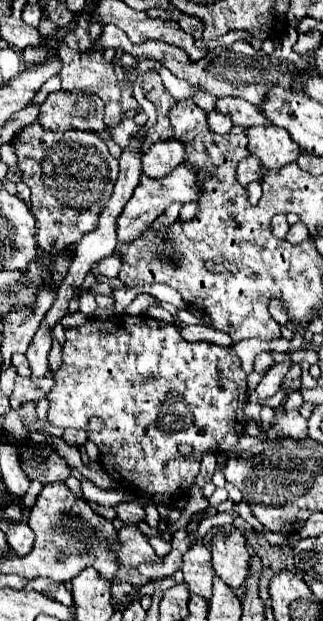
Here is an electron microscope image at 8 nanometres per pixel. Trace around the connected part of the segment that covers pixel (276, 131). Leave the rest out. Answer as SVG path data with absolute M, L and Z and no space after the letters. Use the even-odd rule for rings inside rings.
M250 126L244 130L248 138L248 152L262 160L266 168L282 168L284 164L296 162L300 146L286 134L286 130L270 126Z

